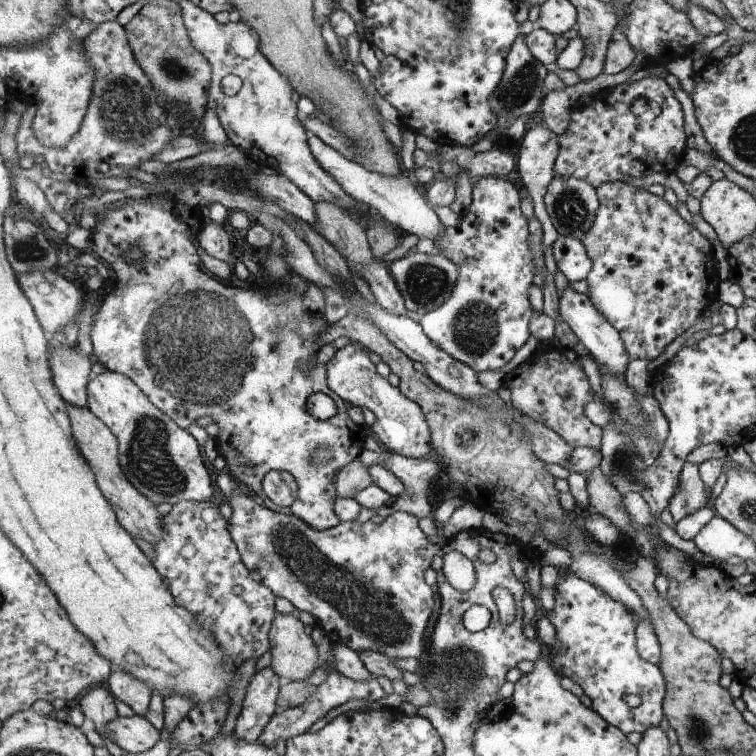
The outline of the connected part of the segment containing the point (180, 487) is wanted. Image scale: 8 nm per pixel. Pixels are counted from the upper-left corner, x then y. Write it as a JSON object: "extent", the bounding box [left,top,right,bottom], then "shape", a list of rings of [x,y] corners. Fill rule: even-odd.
{"extent":[88,370,215,504],"shape":[[[105,370],[89,381],[88,404],[116,434],[120,444],[120,463],[127,478],[155,504],[182,501],[208,501],[215,494],[211,472],[201,456],[199,442],[185,432],[171,416],[153,406],[150,397],[123,373]]]}

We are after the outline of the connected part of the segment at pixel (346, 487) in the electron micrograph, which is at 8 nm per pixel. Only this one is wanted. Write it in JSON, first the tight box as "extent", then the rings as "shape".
{"extent":[336,459,373,499],"shape":[[[355,459],[341,470],[336,478],[337,499],[355,499],[373,483],[369,467]]]}

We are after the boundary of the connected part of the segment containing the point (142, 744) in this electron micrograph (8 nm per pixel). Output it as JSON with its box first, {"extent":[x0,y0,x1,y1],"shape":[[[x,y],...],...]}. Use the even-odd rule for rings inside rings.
{"extent":[107,715,162,753],"shape":[[[145,715],[117,717],[107,728],[109,728],[109,738],[127,753],[144,753],[162,739],[162,731]]]}

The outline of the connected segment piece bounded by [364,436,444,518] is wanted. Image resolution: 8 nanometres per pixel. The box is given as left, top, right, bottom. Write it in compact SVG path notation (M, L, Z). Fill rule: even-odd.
M366 436L364 439L364 449L384 455L381 466L384 466L387 470L396 474L399 477L399 480L402 480L405 483L405 492L403 492L403 494L401 494L401 496L399 496L392 504L383 506L383 508L377 508L375 510L376 515L382 518L387 518L395 511L409 511L411 514L414 514L419 518L432 518L433 514L431 512L433 512L433 506L427 502L427 486L429 486L429 480L433 480L433 478L440 473L440 467L444 470L444 466L441 464L438 457L433 456L429 459L416 459L413 457L406 457L399 453L391 453L389 455L387 454L387 449L379 446L371 436Z

